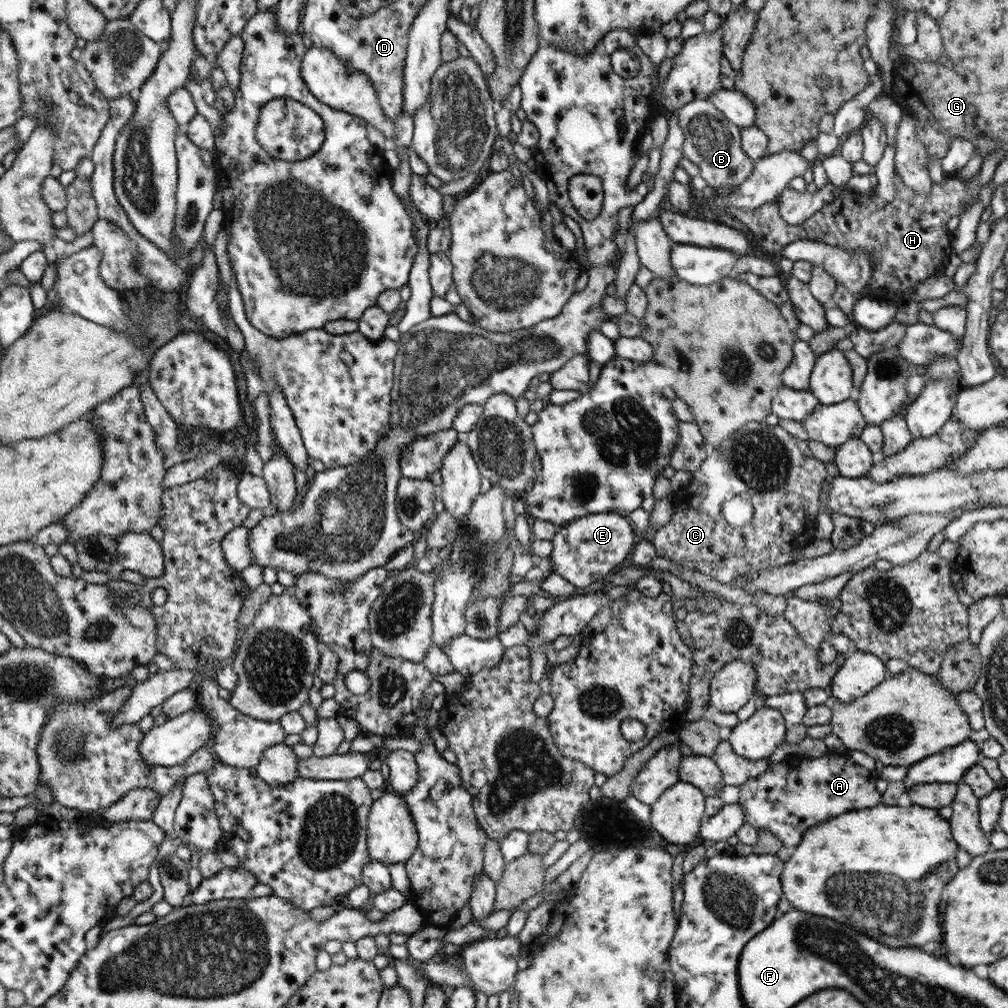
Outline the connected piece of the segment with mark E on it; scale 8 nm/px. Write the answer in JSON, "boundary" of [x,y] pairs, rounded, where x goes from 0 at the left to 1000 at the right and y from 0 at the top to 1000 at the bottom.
{"boundary":[[[615,509],[587,510],[568,517],[558,523],[548,536],[545,557],[548,567],[552,565],[556,571],[569,579],[574,587],[585,585],[597,578],[601,569],[605,569],[623,554],[625,546],[630,542],[630,529],[621,512]]]}

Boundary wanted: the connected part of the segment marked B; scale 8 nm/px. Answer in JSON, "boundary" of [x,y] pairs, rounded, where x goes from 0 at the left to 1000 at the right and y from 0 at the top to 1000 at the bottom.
{"boundary":[[[703,98],[687,99],[673,109],[673,121],[679,130],[677,153],[694,169],[694,175],[702,186],[732,186],[741,179],[748,160],[734,146],[735,127],[722,119]]]}

